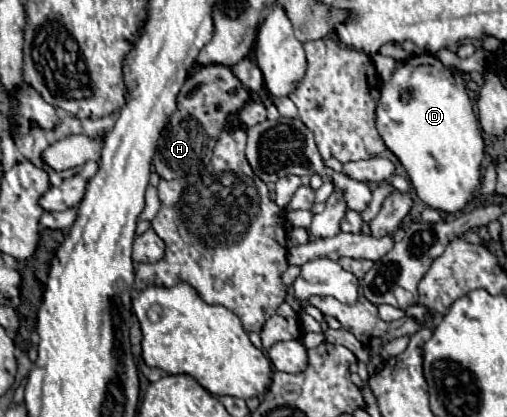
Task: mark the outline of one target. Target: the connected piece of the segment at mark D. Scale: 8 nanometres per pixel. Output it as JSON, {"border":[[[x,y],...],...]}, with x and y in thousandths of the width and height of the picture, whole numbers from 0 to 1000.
{"border":[[[850,129],[811,134],[783,153],[771,197],[751,211],[744,312],[763,355],[799,398],[822,470],[842,494],[897,513],[933,480],[949,441],[957,341],[905,173],[878,163]]]}

